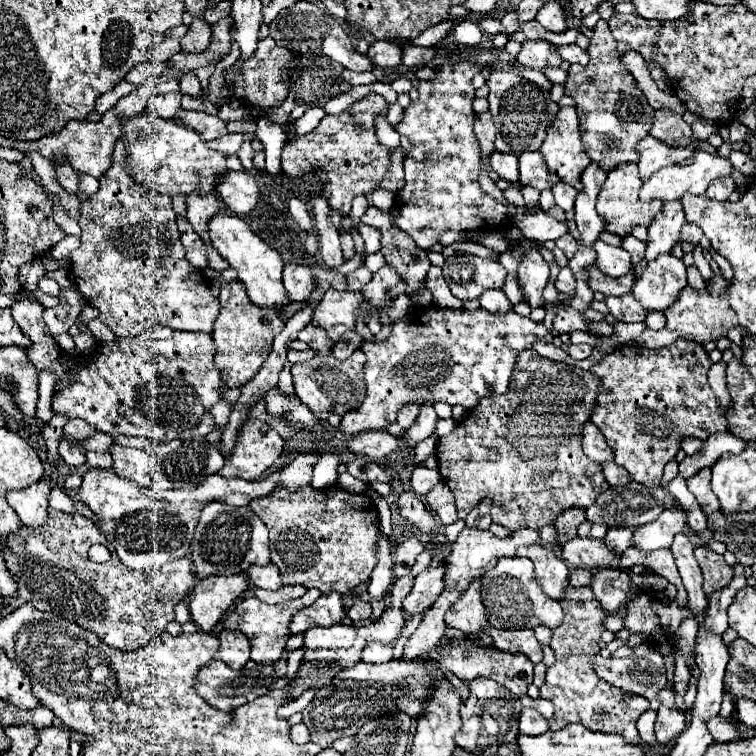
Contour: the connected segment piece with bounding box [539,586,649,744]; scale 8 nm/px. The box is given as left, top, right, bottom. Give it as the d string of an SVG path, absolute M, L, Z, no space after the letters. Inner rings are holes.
M567 586L565 596L561 598L561 606L565 612L563 622L553 628L551 648L555 652L555 664L547 668L545 684L541 686L541 696L553 700L555 714L549 720L551 730L561 730L571 722L581 722L585 728L605 734L619 734L629 744L639 744L639 734L635 728L635 720L649 708L649 702L643 696L633 696L631 692L621 692L621 688L613 688L605 680L593 672L593 656L601 652L599 640L605 632L605 610L597 604L597 598L591 590Z

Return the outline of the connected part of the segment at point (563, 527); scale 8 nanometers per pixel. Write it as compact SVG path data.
M567 508L565 512L561 512L561 516L557 516L555 526L559 532L559 546L563 546L573 536L577 536L577 526L581 522L585 522L585 510L583 508Z

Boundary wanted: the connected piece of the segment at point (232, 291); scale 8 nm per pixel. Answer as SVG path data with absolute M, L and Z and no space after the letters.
M239 280L227 282L221 286L219 292L219 316L215 320L215 330L213 330L213 342L215 342L215 366L221 372L221 380L231 386L231 388L241 388L247 384L263 366L267 360L273 338L281 332L283 320L267 310L267 308L257 308L245 294L245 286Z

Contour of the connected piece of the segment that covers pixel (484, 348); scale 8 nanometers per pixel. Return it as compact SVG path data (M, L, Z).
M385 306L379 312L379 320L381 326L391 328L391 334L379 344L363 344L361 348L367 356L367 396L359 408L343 416L339 428L345 434L383 430L395 422L403 404L421 404L421 400L431 400L431 404L441 400L469 410L483 396L507 392L517 356L523 350L533 348L537 342L551 344L553 340L543 322L523 318L515 310L505 312L505 316L495 316L483 308L453 312L433 306L423 312L423 324L417 324L411 314L405 314L401 320L391 320L389 306Z

